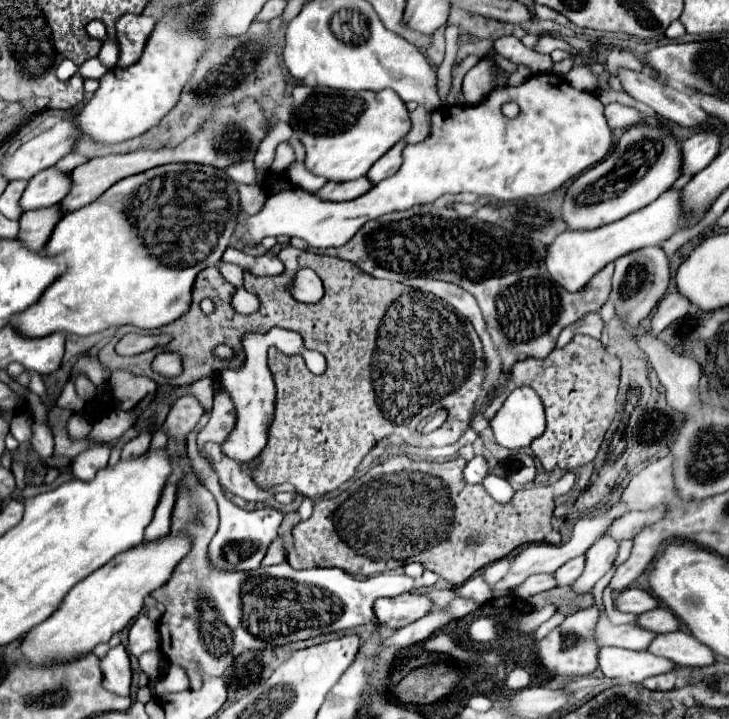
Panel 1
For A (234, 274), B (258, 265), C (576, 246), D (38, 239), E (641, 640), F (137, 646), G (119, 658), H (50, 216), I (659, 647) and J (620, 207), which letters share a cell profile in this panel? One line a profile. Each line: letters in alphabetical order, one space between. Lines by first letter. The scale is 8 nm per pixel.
A
B
C
D H
E
F
G
I
J

